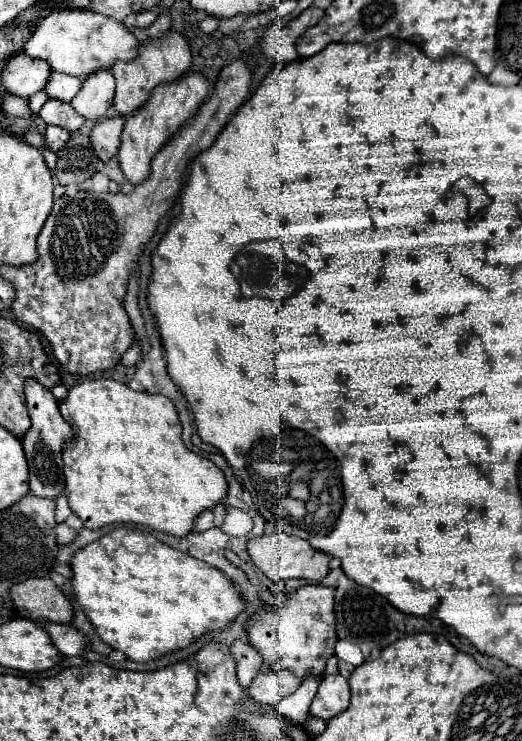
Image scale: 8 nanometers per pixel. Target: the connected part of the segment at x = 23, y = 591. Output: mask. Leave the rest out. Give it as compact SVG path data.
M28 579L26 583L18 583L18 587L10 591L10 595L14 605L18 607L20 617L64 625L72 623L72 601L58 589L52 579Z

